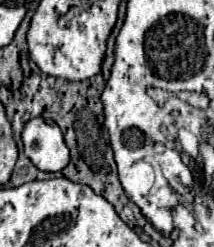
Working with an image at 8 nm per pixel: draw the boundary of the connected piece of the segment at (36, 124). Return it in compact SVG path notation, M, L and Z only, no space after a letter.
M42 117L30 119L22 131L22 143L26 157L42 171L62 171L70 161L70 151L54 121Z

